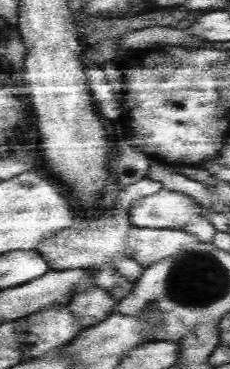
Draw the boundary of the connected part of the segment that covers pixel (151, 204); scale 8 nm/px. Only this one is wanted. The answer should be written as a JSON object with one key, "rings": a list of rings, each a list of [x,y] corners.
{"rings":[[[162,189],[157,193],[133,200],[128,210],[132,226],[148,228],[182,229],[194,218],[202,215],[200,206],[189,196],[181,192]]]}

